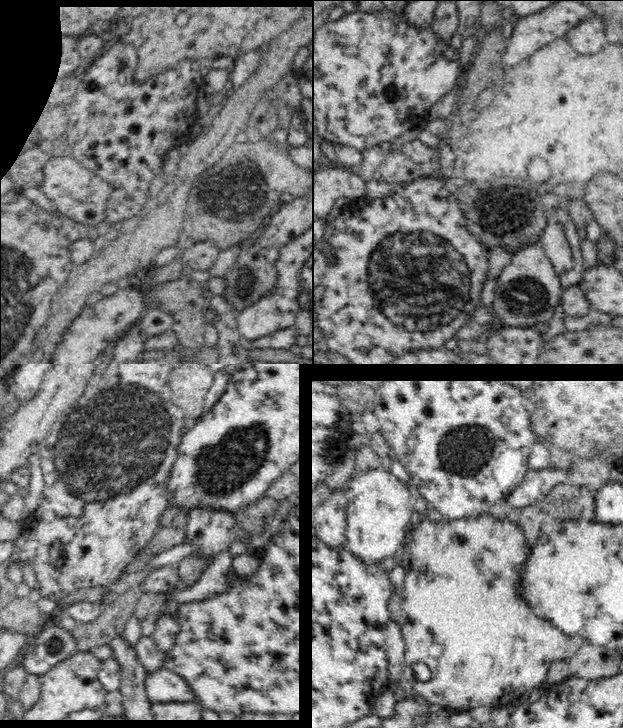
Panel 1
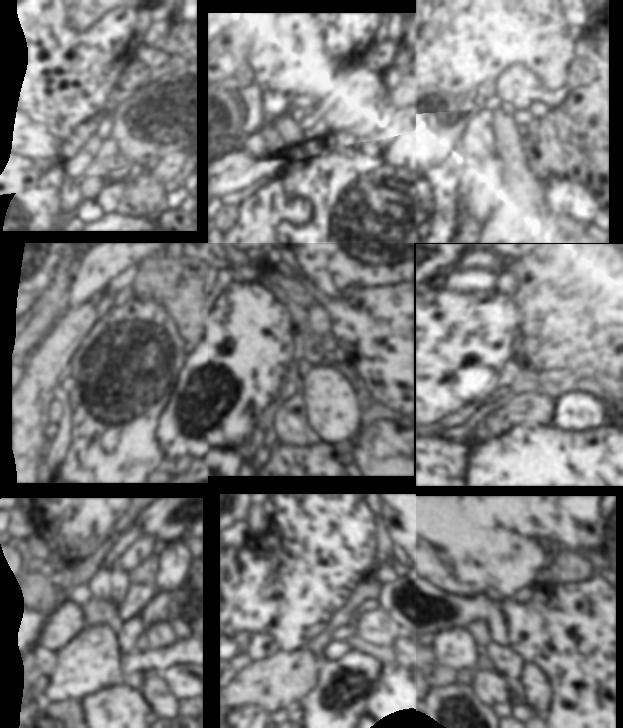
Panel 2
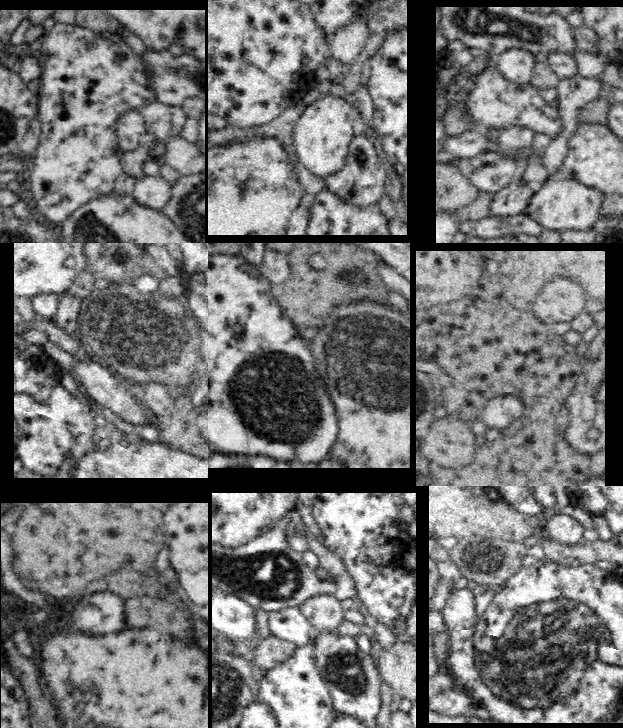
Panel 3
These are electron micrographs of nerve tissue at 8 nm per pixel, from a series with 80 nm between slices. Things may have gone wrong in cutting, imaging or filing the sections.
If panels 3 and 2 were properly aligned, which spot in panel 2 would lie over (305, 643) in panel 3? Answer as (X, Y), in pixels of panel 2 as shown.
(394, 659)

